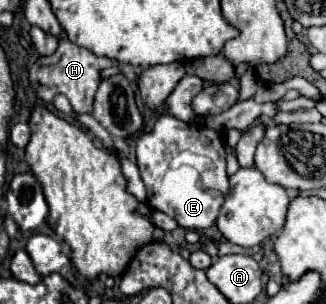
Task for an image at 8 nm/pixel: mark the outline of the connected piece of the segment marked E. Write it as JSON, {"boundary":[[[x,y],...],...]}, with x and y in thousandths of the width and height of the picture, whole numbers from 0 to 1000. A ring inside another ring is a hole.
{"boundary":[[[503,375],[479,395],[466,434],[436,441],[423,454],[417,513],[423,513],[429,579],[436,579],[436,592],[454,618],[454,658],[448,658],[454,678],[466,664],[472,691],[491,691],[491,697],[515,704],[521,717],[534,717],[546,730],[546,743],[558,743],[571,757],[632,757],[663,730],[669,691],[687,671],[687,625],[699,625],[687,441],[675,441],[663,428],[644,428],[632,414],[552,401],[546,388],[534,388],[521,375]],[[558,493],[583,493],[595,507],[626,507],[626,513],[650,520],[663,553],[613,572],[607,605],[571,605],[552,586],[515,579],[521,526],[540,507],[552,507]],[[644,625],[675,625],[681,638],[644,638]]]}

